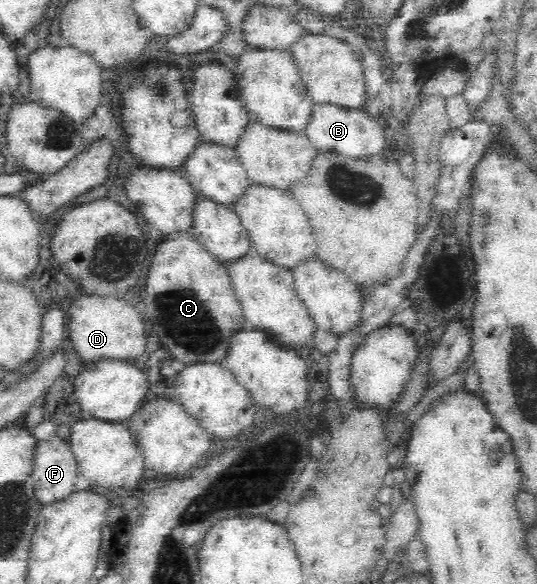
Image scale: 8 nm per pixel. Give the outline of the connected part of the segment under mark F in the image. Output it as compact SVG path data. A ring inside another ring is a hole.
M62 436L38 441L34 449L31 478L42 507L71 496L82 485L72 449Z

